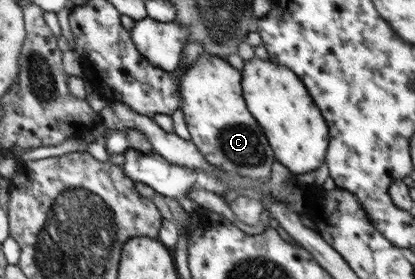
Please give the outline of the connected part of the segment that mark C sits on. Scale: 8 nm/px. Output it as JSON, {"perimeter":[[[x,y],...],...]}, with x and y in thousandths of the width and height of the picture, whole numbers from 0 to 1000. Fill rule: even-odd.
{"perimeter":[[[482,197],[472,219],[436,272],[431,341],[439,348],[443,434],[451,448],[460,502],[482,548],[523,602],[557,624],[573,624],[583,638],[651,642],[660,548],[607,419],[581,315],[583,258],[557,237],[545,215],[511,197]]]}

